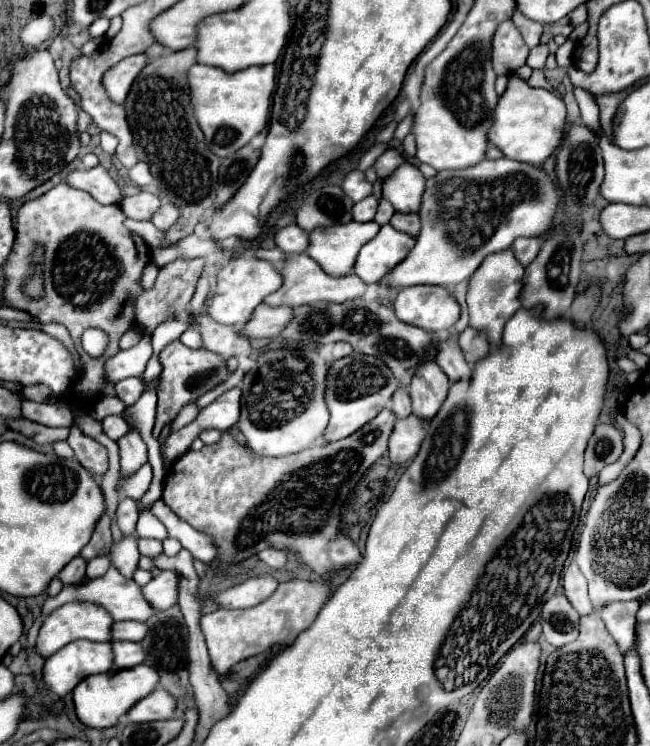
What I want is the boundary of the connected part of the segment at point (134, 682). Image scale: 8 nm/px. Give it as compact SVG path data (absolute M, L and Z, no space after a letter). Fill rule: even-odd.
M137 665L133 669L123 669L117 673L101 673L101 675L91 675L85 681L81 681L73 689L73 701L75 701L75 711L81 723L87 727L95 729L107 729L117 725L119 717L125 715L137 701L147 697L159 683L157 671L149 665Z

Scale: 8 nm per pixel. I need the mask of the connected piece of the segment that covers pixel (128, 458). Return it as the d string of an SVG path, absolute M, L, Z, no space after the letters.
M131 429L131 433L119 441L119 461L123 479L147 463L147 447L135 429Z

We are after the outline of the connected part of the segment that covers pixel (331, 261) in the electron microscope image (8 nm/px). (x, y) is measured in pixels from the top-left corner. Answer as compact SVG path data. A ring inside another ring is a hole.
M345 223L333 227L317 227L311 231L311 245L307 255L313 257L321 269L329 275L341 277L353 271L353 263L359 249L379 233L381 225L369 223Z

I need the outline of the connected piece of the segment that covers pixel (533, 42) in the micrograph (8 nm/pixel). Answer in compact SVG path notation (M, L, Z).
M513 13L513 23L517 25L517 29L521 31L527 47L537 47L539 45L539 39L541 39L541 33L543 33L543 25L537 23L537 21L529 21L525 19L521 13Z

